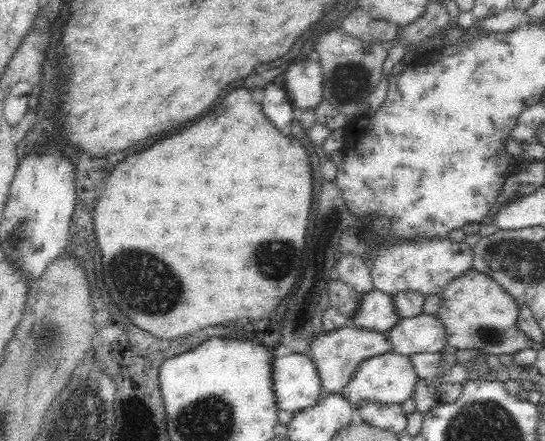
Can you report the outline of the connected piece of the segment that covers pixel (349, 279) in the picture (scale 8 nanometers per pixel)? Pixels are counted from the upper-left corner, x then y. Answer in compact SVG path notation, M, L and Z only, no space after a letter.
M339 253L336 262L339 281L345 282L362 295L375 289L370 266L361 256Z

